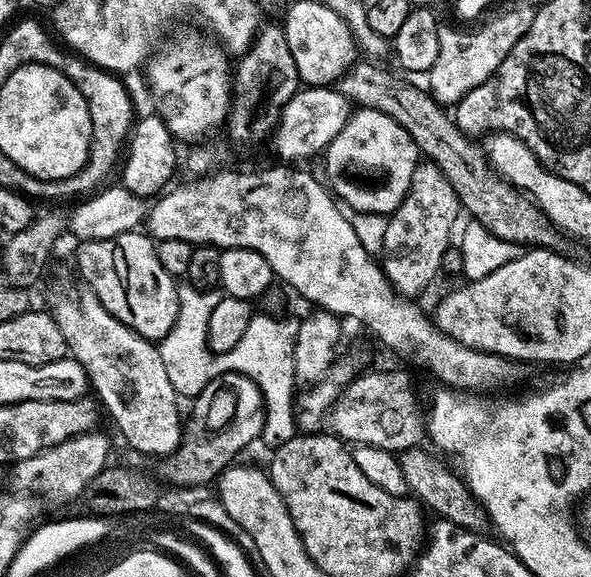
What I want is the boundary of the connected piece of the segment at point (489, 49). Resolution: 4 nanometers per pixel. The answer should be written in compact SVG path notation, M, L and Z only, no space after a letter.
M500 16L492 17L490 22L474 32L460 32L446 25L446 22L439 23L439 55L426 73L426 86L435 102L444 108L453 107L472 88L486 83L526 30L526 24L514 24L514 28L510 28L510 24L502 24Z

